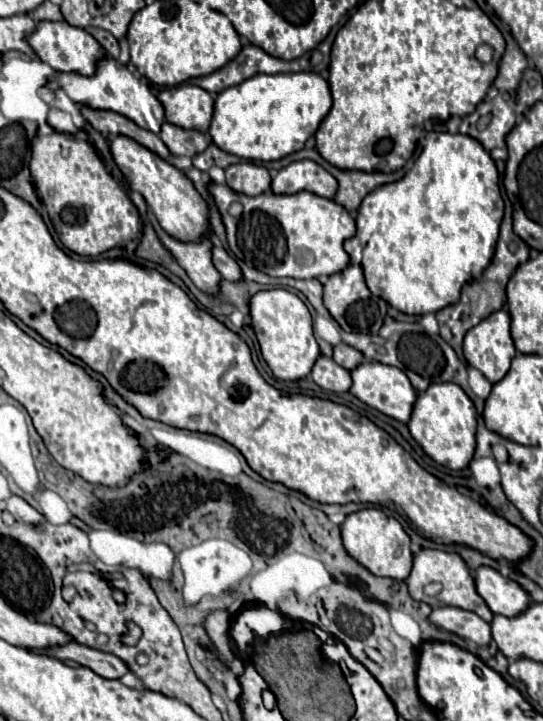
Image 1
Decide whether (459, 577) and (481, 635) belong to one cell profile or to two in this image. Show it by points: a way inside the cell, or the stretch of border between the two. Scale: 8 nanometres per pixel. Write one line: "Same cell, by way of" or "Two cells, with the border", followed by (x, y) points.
Two cells, with the border (432, 608), (444, 605), (459, 607), (466, 611), (472, 611), (472, 613), (476, 613), (484, 621), (490, 622)

